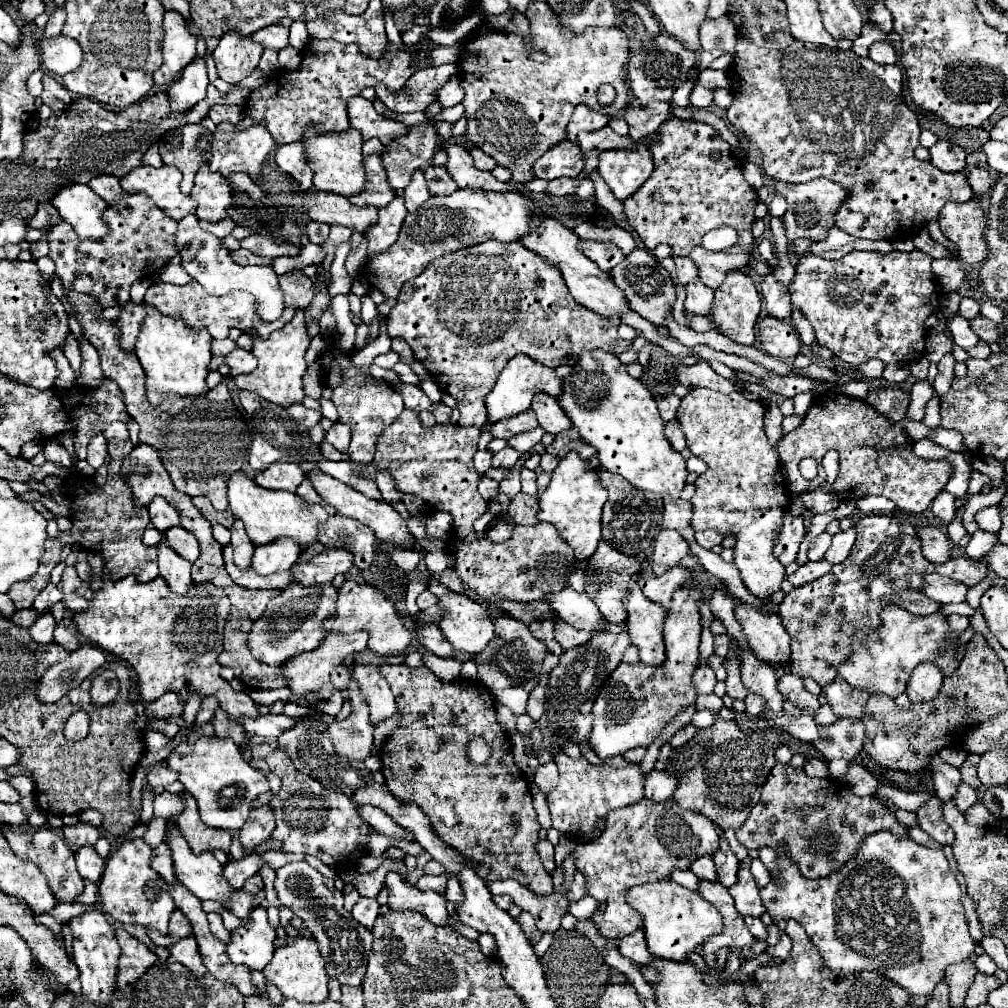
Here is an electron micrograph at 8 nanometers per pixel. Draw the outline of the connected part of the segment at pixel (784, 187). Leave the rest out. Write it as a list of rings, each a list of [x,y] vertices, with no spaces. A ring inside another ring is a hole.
[[[814,178],[804,184],[788,184],[788,182],[776,182],[776,194],[782,194],[788,202],[788,210],[782,216],[786,226],[786,236],[790,242],[798,238],[806,238],[810,242],[822,242],[828,236],[828,230],[834,226],[836,210],[842,206],[844,198],[848,198],[848,190],[840,186],[838,182],[832,182],[828,178]]]

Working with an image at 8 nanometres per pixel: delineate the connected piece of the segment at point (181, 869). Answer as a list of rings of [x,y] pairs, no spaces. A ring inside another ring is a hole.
[[[176,828],[166,836],[166,844],[172,850],[172,862],[176,864],[176,878],[180,884],[200,900],[214,900],[220,904],[228,902],[232,886],[226,882],[222,864],[212,852],[194,854]]]

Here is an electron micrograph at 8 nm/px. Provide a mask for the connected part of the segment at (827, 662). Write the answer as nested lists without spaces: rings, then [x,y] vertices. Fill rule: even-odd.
[[[866,516],[858,520],[856,532],[858,536],[848,558],[832,566],[822,578],[788,592],[778,612],[792,638],[792,674],[800,678],[810,676],[820,686],[830,684],[836,678],[836,668],[852,654],[850,636],[858,628],[874,630],[880,626],[878,614],[884,608],[880,598],[896,594],[898,590],[922,590],[926,572],[938,572],[966,586],[976,586],[988,574],[984,560],[968,556],[956,556],[950,562],[930,566],[922,558],[917,528],[896,516]]]

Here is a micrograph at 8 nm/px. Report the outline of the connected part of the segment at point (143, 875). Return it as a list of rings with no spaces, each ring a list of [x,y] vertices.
[[[128,840],[118,850],[110,852],[98,886],[100,908],[122,924],[140,924],[156,928],[160,934],[168,934],[168,920],[176,906],[168,894],[168,884],[150,868],[150,858],[152,848],[144,840]]]

